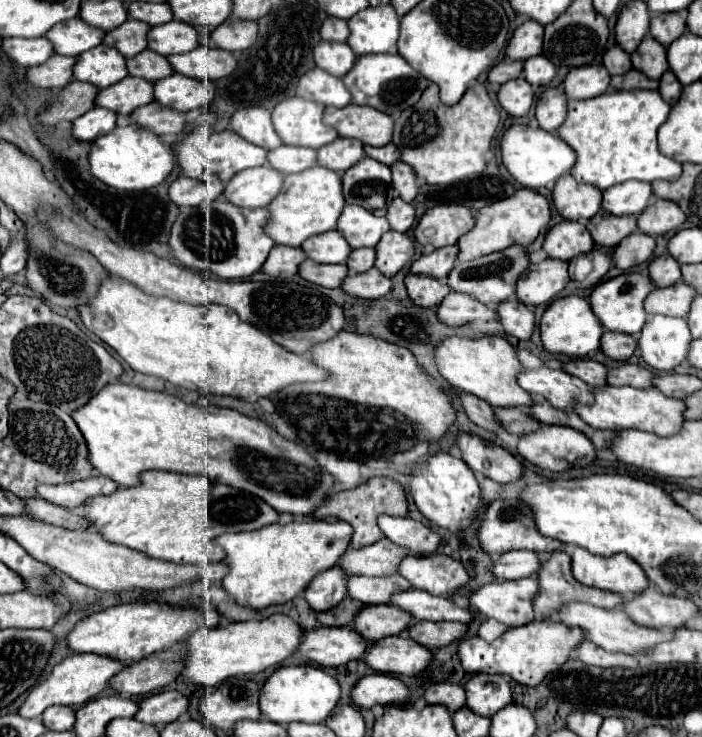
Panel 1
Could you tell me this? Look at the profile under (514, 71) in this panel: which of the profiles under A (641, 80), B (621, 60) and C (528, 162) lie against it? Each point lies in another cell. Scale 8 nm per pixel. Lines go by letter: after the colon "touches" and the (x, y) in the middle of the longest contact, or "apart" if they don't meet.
A: apart
B: apart
C: apart

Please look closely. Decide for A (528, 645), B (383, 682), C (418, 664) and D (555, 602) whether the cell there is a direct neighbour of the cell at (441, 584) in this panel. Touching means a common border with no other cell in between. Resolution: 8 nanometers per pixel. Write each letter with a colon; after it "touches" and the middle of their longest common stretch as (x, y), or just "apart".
A: apart
B: apart
C: apart
D: apart

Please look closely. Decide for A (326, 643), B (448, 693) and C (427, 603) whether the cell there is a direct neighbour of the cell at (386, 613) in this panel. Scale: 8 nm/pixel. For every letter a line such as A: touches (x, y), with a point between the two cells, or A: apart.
A: touches (360, 634)
B: apart
C: touches (404, 610)

